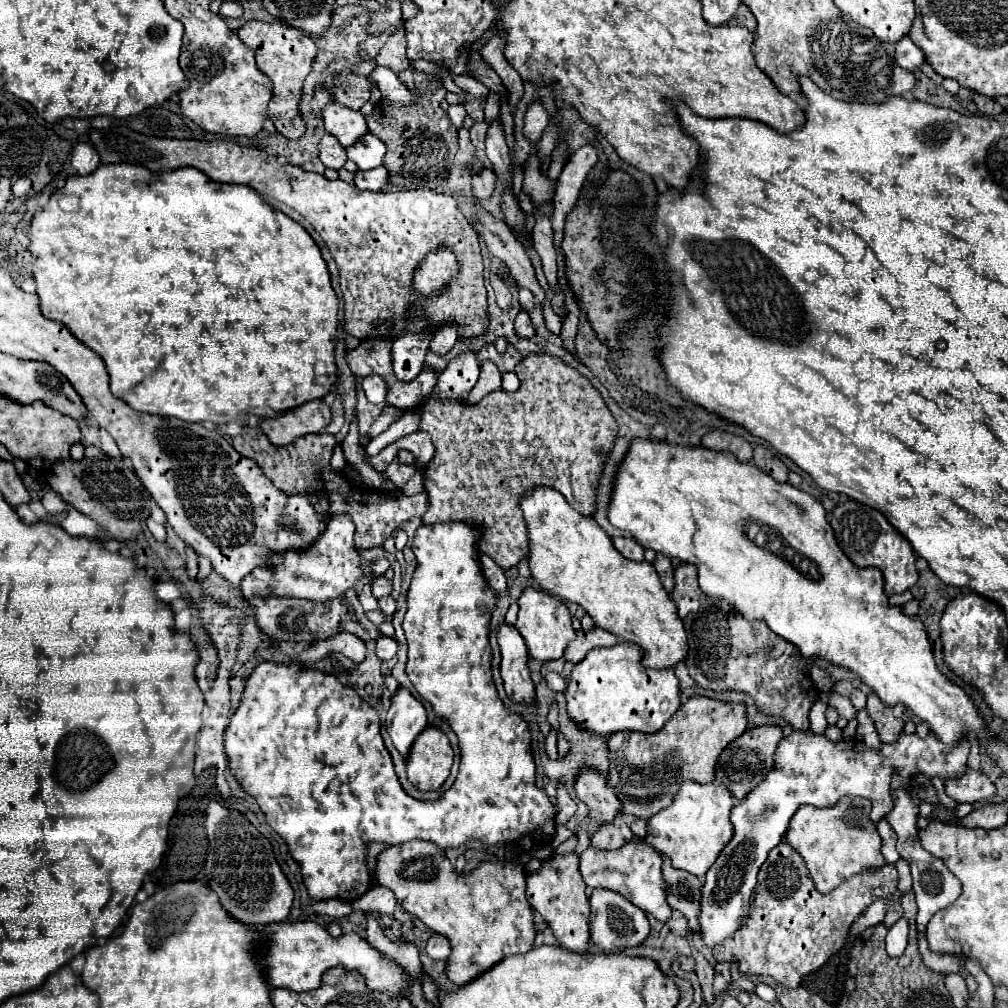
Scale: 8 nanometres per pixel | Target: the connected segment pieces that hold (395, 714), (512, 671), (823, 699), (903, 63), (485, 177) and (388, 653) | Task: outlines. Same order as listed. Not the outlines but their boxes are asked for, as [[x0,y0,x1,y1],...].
[[386,687,428,757],[496,621,534,703],[810,693,828,735],[896,37,924,69],[472,169,496,199],[376,635,398,661]]

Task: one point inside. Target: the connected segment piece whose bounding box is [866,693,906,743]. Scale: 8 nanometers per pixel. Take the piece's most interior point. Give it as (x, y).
(890, 721)

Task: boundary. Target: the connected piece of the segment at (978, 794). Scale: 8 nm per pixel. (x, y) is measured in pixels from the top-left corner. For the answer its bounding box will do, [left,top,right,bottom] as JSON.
[944,769,996,803]

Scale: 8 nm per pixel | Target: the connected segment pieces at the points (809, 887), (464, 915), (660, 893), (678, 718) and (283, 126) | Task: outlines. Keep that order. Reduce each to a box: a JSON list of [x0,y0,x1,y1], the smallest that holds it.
[[712,843,898,987],[372,841,552,985],[580,841,670,921],[610,695,748,819],[238,21,316,139]]

